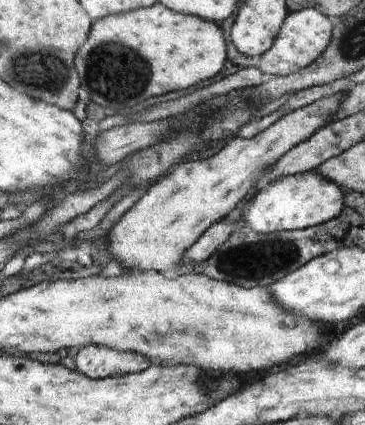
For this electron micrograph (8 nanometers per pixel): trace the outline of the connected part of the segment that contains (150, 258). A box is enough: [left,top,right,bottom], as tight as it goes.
[108,92,346,272]

